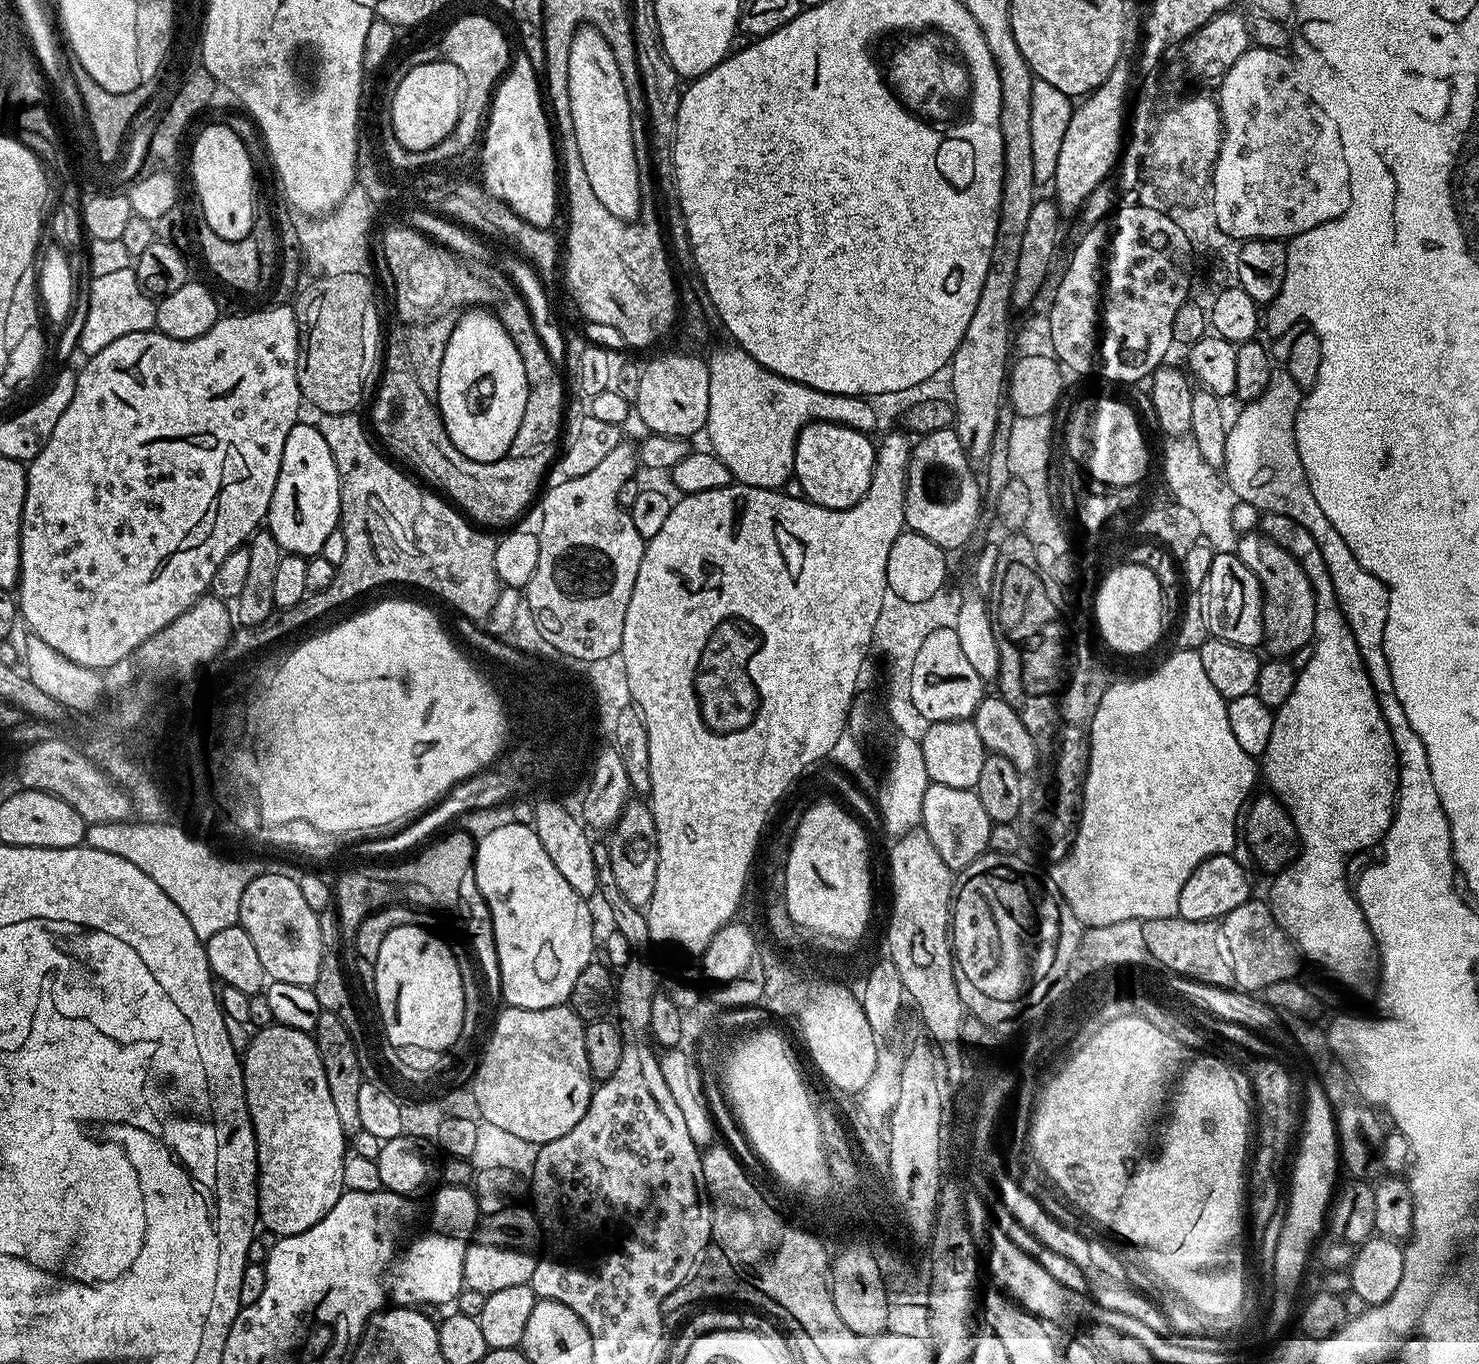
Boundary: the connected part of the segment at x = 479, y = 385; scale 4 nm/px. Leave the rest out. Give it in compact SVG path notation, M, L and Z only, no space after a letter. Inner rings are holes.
M472 312L457 319L443 355L434 400L450 442L462 454L482 463L509 455L525 413L529 387L522 358L495 315Z

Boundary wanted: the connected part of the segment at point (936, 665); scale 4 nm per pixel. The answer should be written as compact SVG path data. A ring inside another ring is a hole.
M954 628L936 629L927 635L919 647L911 675L911 697L923 717L931 722L969 719L984 695L986 681L970 666Z

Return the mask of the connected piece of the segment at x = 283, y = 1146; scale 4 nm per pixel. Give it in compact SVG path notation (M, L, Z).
M273 1022L269 1028L259 1029L249 1039L248 1048L242 1054L242 1067L244 1070L244 1097L248 1103L248 1113L252 1119L252 1129L256 1135L256 1167L258 1169L258 1220L267 1231L281 1236L293 1236L310 1230L324 1217L327 1212L338 1202L338 1198L344 1193L343 1168L346 1159L346 1139L343 1134L342 1125L338 1120L337 1111L334 1110L333 1099L330 1098L329 1087L326 1084L326 1074L323 1073L322 1058L316 1049L316 1041L311 1035L302 1030L287 1028L285 1024Z

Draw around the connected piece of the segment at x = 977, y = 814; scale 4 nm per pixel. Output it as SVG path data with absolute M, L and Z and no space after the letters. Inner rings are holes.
M929 783L926 794L922 798L920 819L935 849L950 869L959 870L970 866L970 862L974 862L989 851L988 843L993 822L971 788Z

